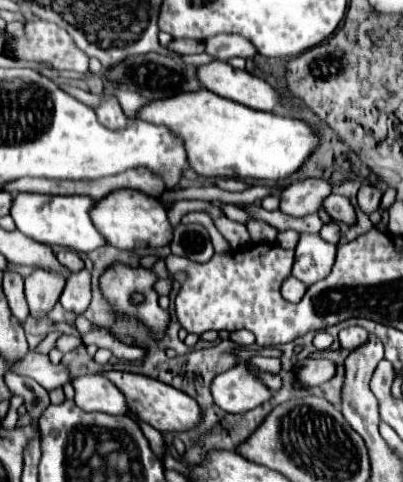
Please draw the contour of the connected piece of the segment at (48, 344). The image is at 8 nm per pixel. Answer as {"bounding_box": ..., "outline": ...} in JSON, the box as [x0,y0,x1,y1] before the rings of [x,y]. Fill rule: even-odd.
{"bounding_box":[35,332,62,354],"outline":[[[52,332],[48,334],[42,342],[35,348],[35,351],[42,354],[49,354],[55,347],[56,341],[62,336],[60,332]]]}

